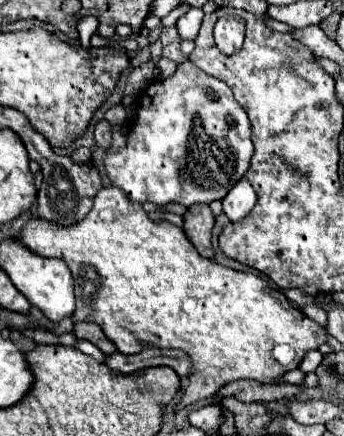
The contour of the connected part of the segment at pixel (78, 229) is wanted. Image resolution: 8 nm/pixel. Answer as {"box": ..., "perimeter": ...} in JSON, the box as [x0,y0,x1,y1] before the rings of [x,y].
{"box":[18,187,326,409],"perimeter":[[[118,187],[100,189],[90,213],[74,225],[64,227],[40,217],[28,219],[18,233],[18,241],[42,257],[62,259],[68,265],[76,291],[76,311],[72,319],[98,323],[120,353],[134,355],[140,353],[142,347],[178,347],[190,355],[194,373],[176,409],[210,399],[230,381],[254,379],[272,383],[276,377],[296,369],[306,351],[326,343],[326,329],[292,307],[284,293],[254,273],[236,271],[214,259],[200,257],[180,227],[170,221],[150,219],[142,205],[130,205],[126,193]]]}

